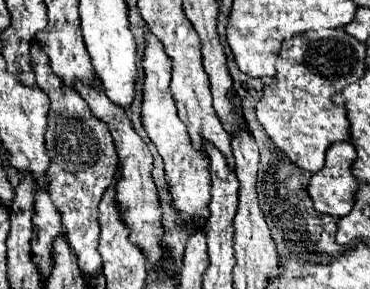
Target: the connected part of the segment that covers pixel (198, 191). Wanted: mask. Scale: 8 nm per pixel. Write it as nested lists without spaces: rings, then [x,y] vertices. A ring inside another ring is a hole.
[[[146,31],[146,49],[142,57],[142,67],[144,67],[144,85],[142,85],[142,101],[140,101],[140,111],[142,111],[142,125],[156,145],[160,157],[164,159],[164,169],[170,185],[170,197],[172,197],[172,207],[182,213],[186,227],[192,229],[194,217],[202,217],[200,225],[208,219],[208,203],[210,203],[210,161],[208,155],[200,155],[196,147],[192,147],[192,141],[188,139],[186,125],[180,121],[178,111],[176,111],[176,101],[172,99],[170,93],[170,73],[172,73],[172,63],[168,63],[168,55],[164,47],[160,47],[160,39]]]

